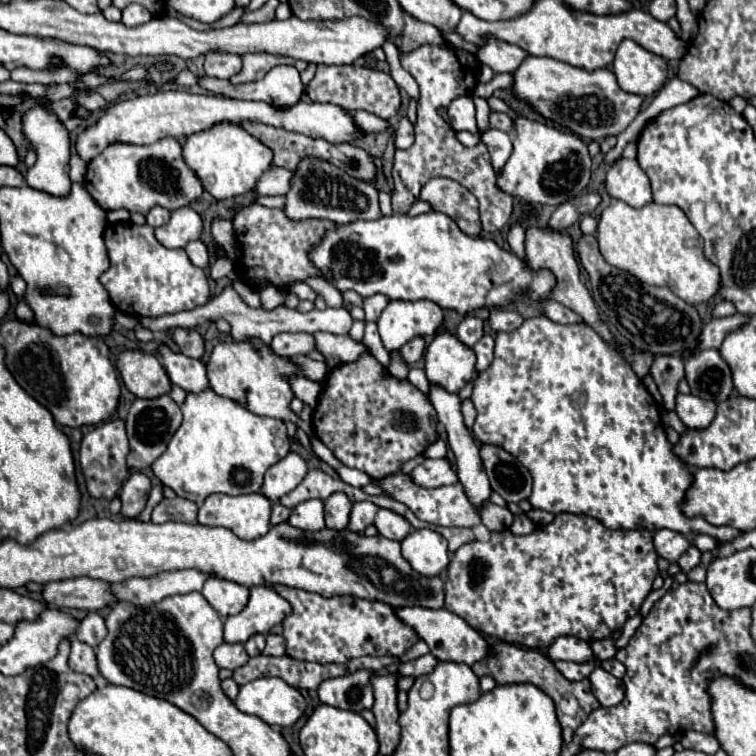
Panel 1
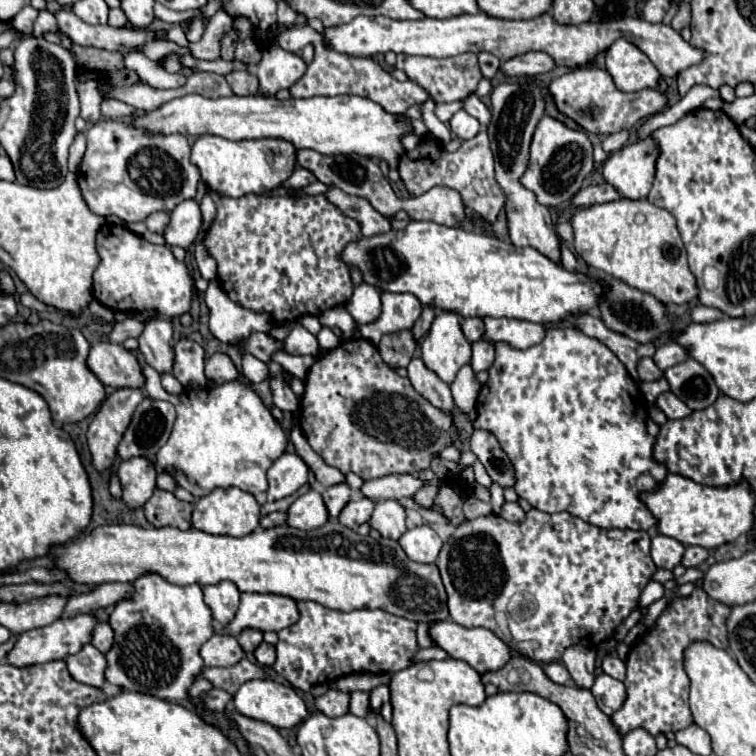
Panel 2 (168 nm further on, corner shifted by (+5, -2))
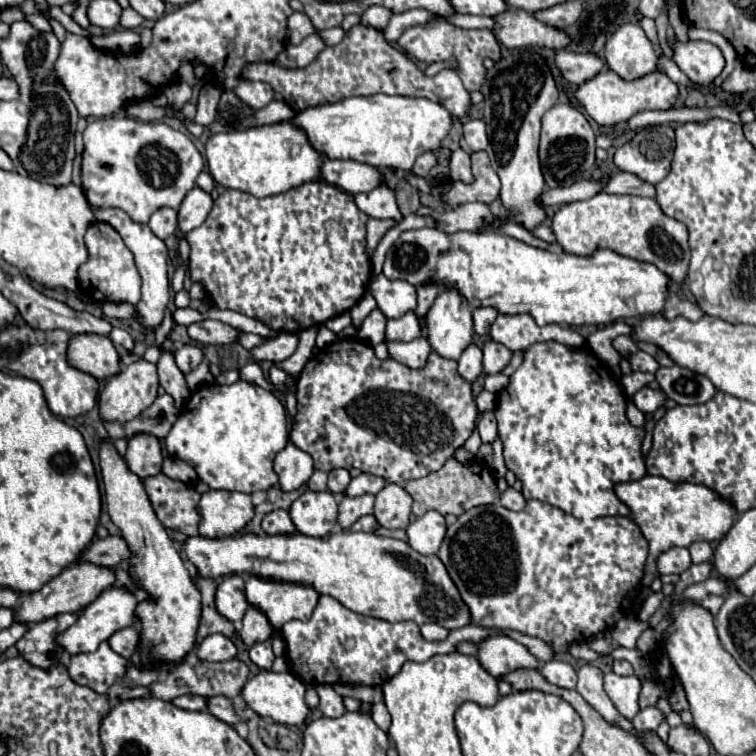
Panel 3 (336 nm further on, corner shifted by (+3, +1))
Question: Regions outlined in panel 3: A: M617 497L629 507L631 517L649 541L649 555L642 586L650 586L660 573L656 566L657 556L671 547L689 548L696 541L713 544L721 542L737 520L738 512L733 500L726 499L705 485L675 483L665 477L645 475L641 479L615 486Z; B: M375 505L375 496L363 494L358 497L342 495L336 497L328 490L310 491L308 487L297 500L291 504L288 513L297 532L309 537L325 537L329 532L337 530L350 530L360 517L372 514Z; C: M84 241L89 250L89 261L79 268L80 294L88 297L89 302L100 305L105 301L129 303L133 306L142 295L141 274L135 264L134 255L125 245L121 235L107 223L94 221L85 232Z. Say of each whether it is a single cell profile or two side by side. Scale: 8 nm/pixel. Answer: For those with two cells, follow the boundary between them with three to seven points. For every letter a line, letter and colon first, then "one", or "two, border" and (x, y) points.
A: one
B: two, border (337, 497), (336, 522), (338, 527)
C: one

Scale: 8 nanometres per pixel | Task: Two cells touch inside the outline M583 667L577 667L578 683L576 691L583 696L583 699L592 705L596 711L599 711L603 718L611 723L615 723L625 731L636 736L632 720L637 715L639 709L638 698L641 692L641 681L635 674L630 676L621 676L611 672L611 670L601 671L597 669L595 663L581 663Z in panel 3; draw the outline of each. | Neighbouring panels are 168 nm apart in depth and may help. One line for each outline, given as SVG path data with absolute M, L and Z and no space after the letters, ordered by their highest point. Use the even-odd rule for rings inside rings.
M581 663L583 667L577 667L578 683L576 691L583 696L583 699L599 711L603 718L611 723L615 723L625 731L636 736L632 720L627 720L623 715L618 714L613 702L610 701L604 690L604 669L597 669L595 663Z
M605 671L604 690L610 701L613 702L618 714L623 715L627 720L633 720L639 709L638 698L641 692L641 681L635 674L621 676Z

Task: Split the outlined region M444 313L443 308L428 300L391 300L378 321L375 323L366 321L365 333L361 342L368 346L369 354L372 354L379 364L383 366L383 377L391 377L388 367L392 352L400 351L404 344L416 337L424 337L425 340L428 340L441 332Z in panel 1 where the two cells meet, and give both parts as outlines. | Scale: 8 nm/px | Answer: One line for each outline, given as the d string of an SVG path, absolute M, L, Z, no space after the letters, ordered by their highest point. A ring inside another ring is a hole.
M391 300L375 324L385 350L392 354L416 337L428 340L437 336L444 313L443 308L428 300Z
M366 321L365 333L361 342L368 346L369 354L372 354L379 364L383 366L383 377L391 377L388 370L391 354L385 350L381 342L380 333L377 332L377 324Z

